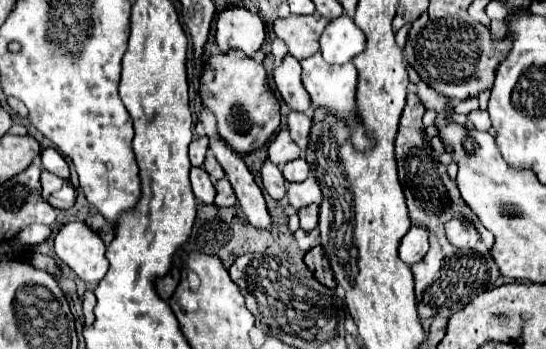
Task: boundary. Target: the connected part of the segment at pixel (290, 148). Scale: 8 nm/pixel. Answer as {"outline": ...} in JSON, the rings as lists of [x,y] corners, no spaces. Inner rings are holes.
{"outline":[[[287,128],[279,130],[279,134],[269,144],[269,160],[277,166],[283,166],[299,156],[301,156],[301,148],[291,140],[289,130]]]}

